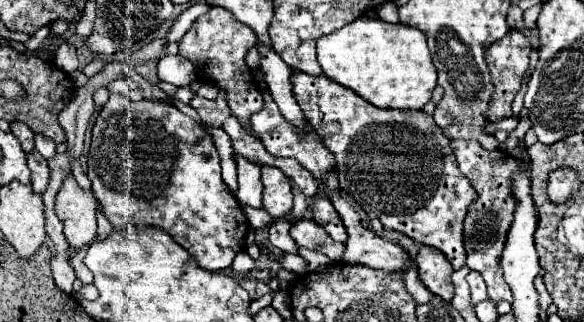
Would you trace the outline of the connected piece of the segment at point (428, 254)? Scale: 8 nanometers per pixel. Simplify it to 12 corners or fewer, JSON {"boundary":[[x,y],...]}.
{"boundary":[[421,245],[415,265],[421,283],[453,299],[453,267],[435,247]]}

